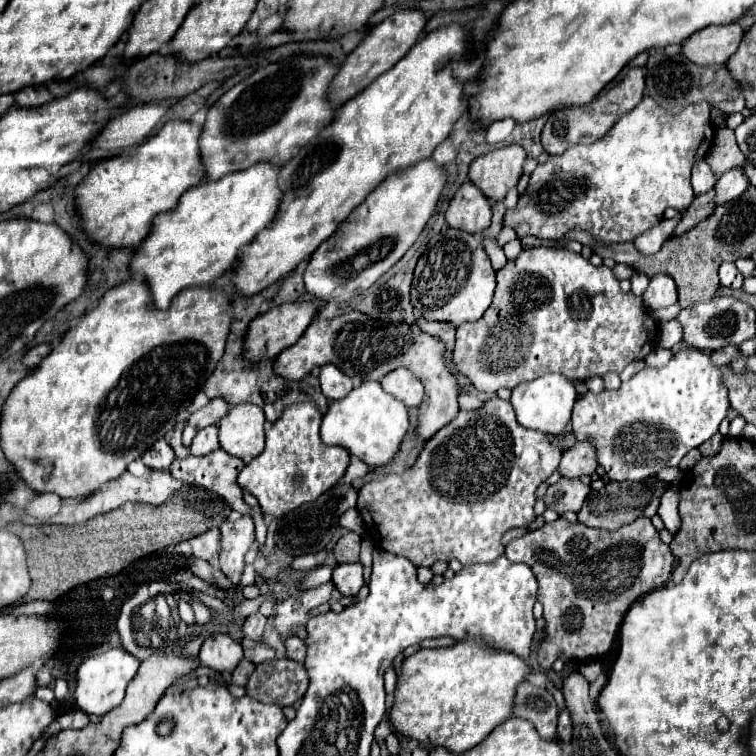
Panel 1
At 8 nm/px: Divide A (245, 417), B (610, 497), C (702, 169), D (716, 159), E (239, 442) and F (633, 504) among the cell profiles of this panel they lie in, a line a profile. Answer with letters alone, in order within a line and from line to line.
A E
B F
C
D

